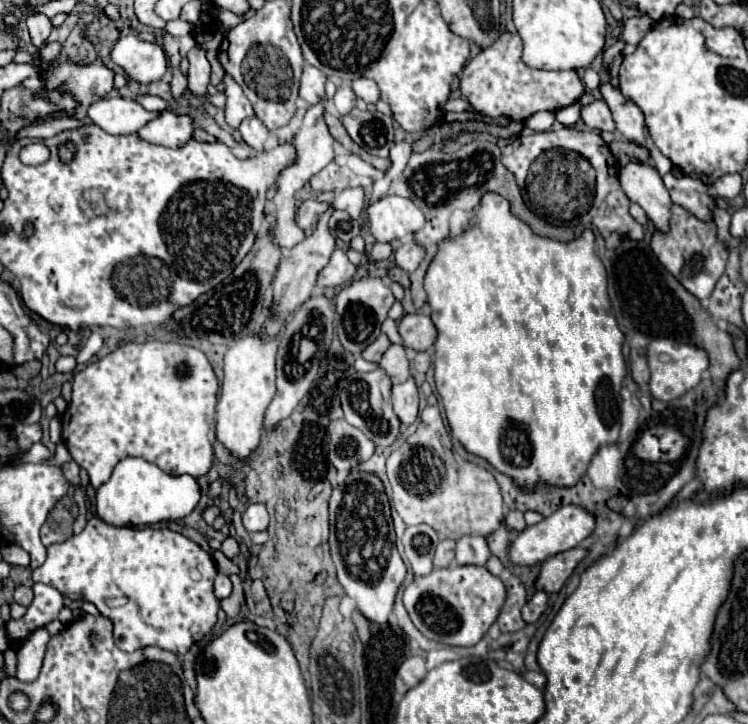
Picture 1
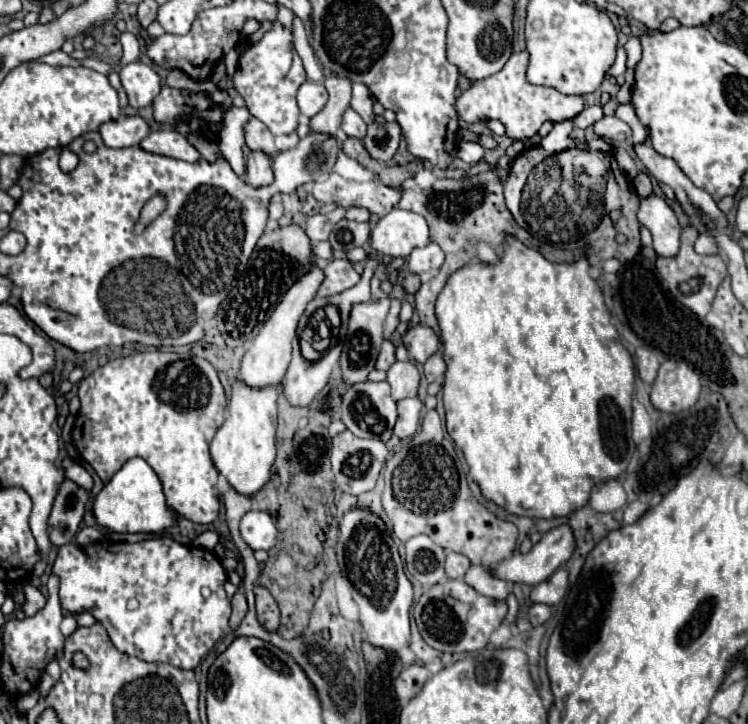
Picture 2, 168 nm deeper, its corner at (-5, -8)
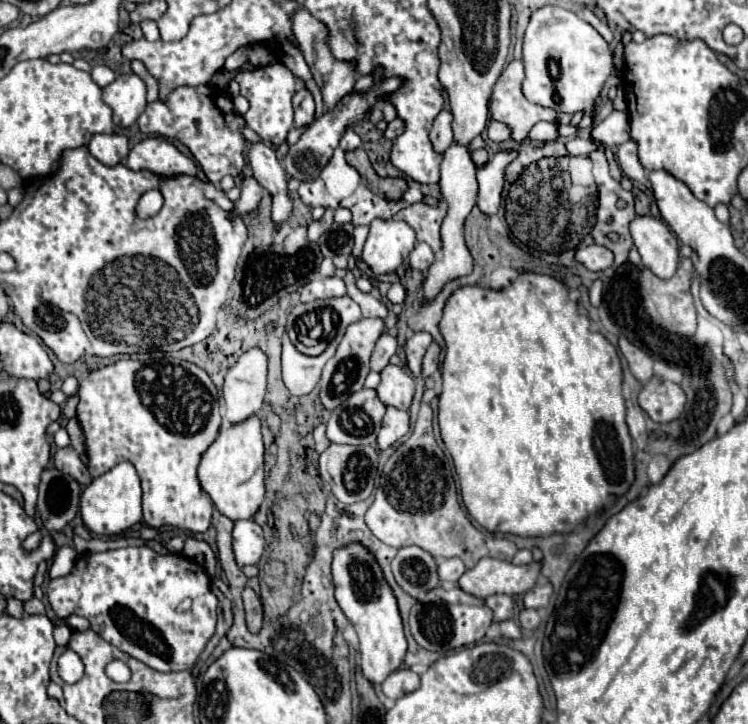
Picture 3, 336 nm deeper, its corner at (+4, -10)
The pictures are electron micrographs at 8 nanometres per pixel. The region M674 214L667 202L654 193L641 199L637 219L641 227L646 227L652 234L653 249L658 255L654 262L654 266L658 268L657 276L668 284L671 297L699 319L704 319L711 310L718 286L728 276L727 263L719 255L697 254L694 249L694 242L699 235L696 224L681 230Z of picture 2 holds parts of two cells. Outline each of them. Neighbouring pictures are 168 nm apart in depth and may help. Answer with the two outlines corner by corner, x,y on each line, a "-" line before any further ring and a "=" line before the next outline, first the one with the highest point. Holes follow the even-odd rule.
652,194
641,199
637,219
652,234
653,249
658,257
677,256
681,245
681,227
672,208
661,197
=
696,224
687,226
681,231
681,245
677,256
673,258
657,257
654,266
658,268
660,280
668,284
670,295
679,302
681,306
686,307
688,311
694,313
699,319
704,319
710,312
718,286
727,278
727,263
723,257
706,256
695,252
696,239
699,230

